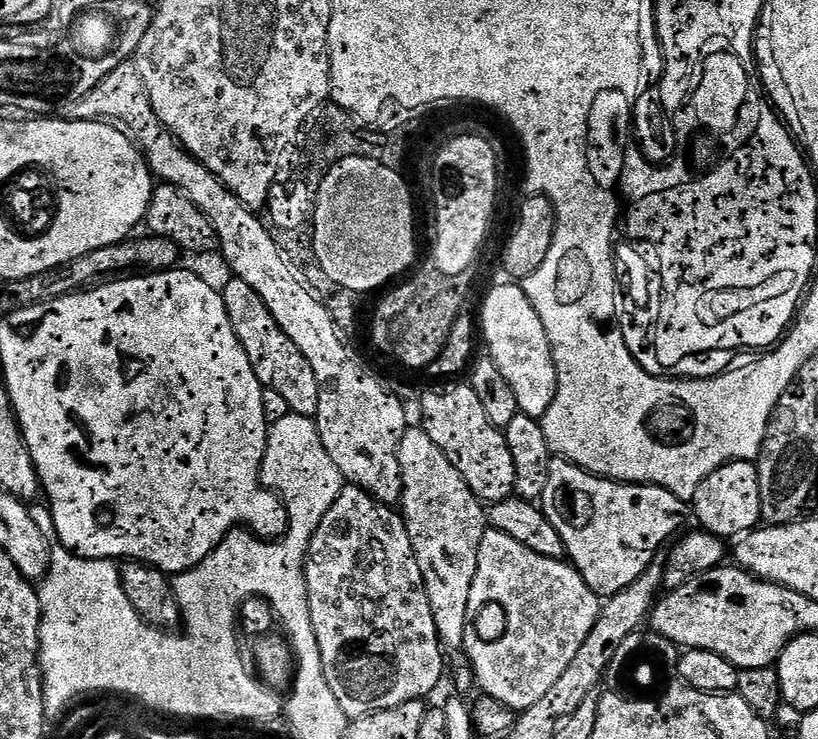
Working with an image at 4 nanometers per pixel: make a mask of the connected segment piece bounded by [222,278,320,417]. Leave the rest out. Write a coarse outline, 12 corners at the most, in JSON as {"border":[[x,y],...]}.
{"border":[[254,286],[222,288],[258,382],[315,417],[320,383]]}

